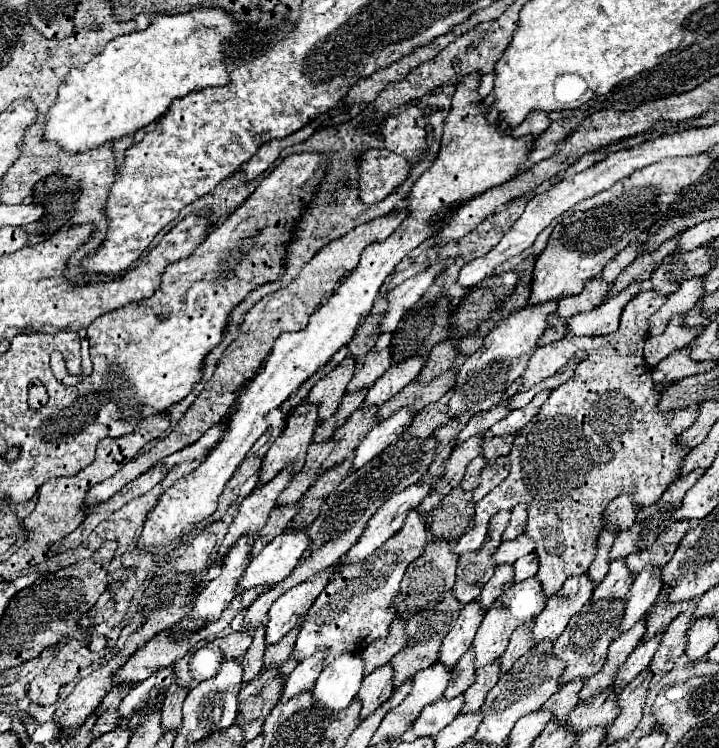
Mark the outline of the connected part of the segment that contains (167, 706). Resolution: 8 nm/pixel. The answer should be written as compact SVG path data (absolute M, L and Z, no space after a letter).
M172 684L168 688L168 694L166 694L166 700L164 700L164 706L162 706L162 726L164 730L178 730L180 724L182 724L182 702L184 698L188 696L192 686L178 686L178 684Z

